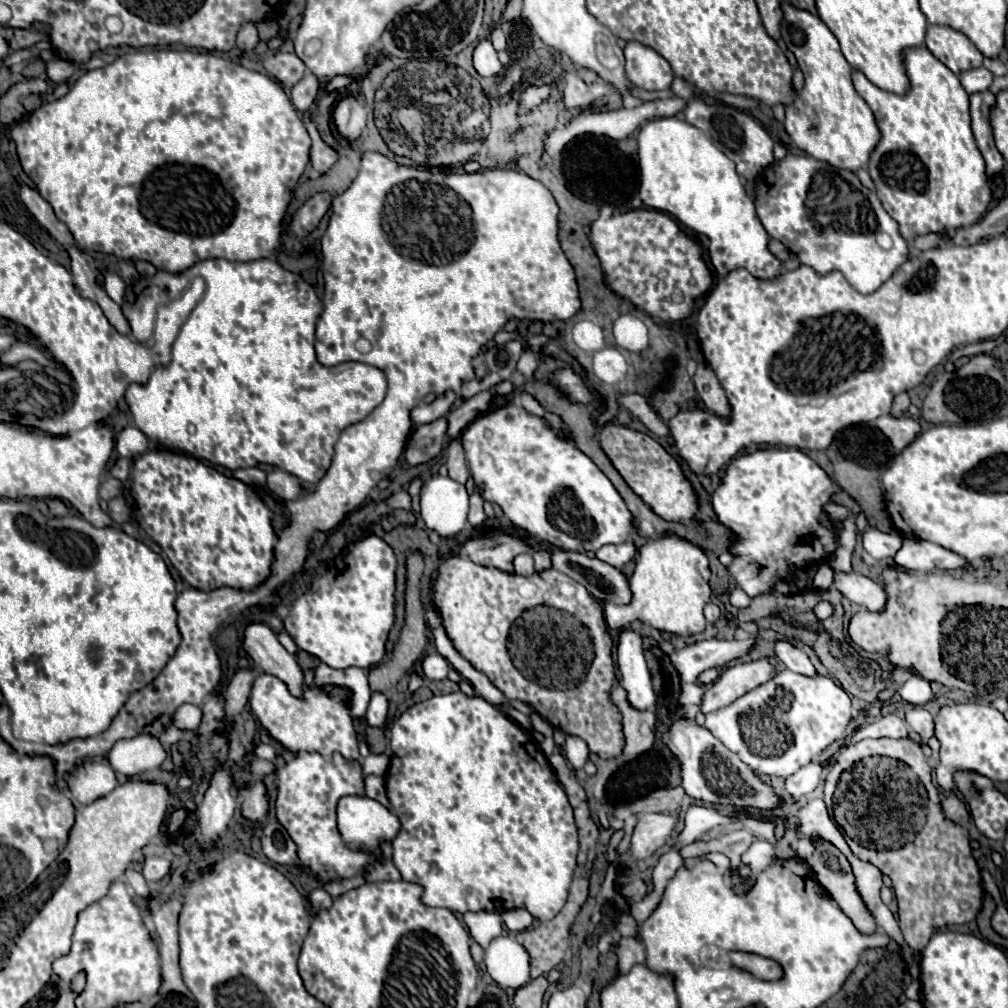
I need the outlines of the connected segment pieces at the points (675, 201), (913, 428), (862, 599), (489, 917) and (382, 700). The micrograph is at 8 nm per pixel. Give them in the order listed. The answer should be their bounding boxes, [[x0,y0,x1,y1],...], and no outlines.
[[638,116,780,278],[876,416,920,450],[834,570,886,612],[464,912,502,948],[366,692,388,726]]

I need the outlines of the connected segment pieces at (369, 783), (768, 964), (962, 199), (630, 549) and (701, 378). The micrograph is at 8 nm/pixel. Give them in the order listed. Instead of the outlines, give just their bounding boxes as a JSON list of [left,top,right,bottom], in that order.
[[364,776,392,808],[730,952,784,980],[852,46,992,240],[596,540,636,568],[694,364,730,418]]

